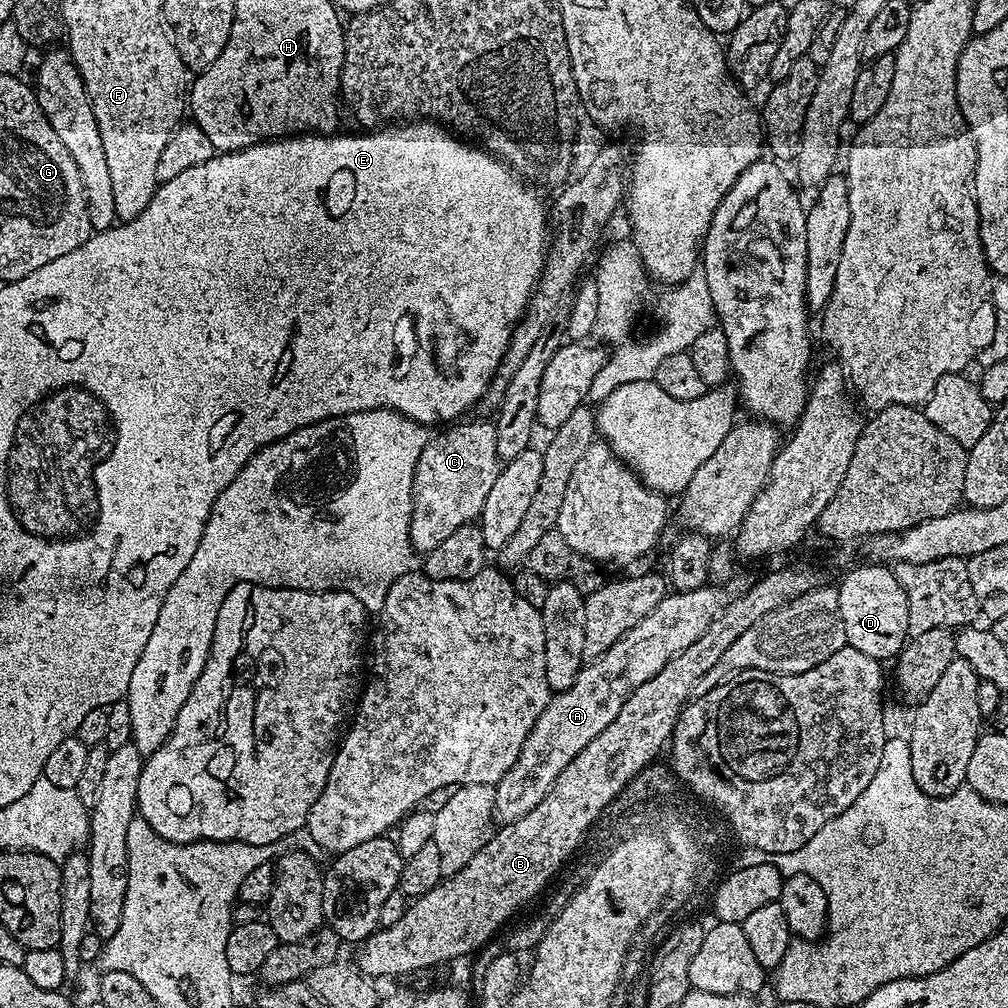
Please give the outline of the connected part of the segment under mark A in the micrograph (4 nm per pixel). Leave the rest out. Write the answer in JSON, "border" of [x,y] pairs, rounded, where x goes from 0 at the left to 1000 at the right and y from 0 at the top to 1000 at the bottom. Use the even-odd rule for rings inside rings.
{"border":[[[699,581],[684,587],[664,586],[663,590],[657,593],[657,597],[653,597],[653,601],[645,605],[645,609],[637,613],[637,617],[633,617],[633,621],[617,629],[617,633],[613,633],[609,641],[594,648],[588,654],[591,655],[588,659],[587,656],[580,658],[569,681],[565,681],[565,685],[549,689],[542,704],[538,704],[534,716],[530,716],[530,724],[526,724],[518,740],[518,748],[514,756],[490,779],[492,784],[491,813],[497,818],[518,812],[518,808],[526,808],[526,804],[530,804],[530,800],[534,800],[534,796],[542,792],[554,768],[558,768],[558,764],[562,764],[562,760],[565,760],[565,756],[569,756],[569,752],[573,752],[573,748],[577,748],[577,744],[581,744],[581,740],[585,740],[585,736],[589,736],[589,732],[593,732],[593,728],[597,728],[597,724],[601,724],[601,720],[605,720],[609,712],[613,712],[613,704],[621,700],[621,692],[625,692],[625,688],[629,688],[629,685],[633,685],[637,677],[645,677],[645,673],[649,673],[649,669],[653,669],[653,665],[657,665],[657,661],[661,661],[665,653],[677,649],[677,645],[685,641],[685,637],[692,637],[692,633],[700,629],[704,617],[708,617],[708,613],[718,604],[720,598],[718,587],[719,584],[714,581]]]}

